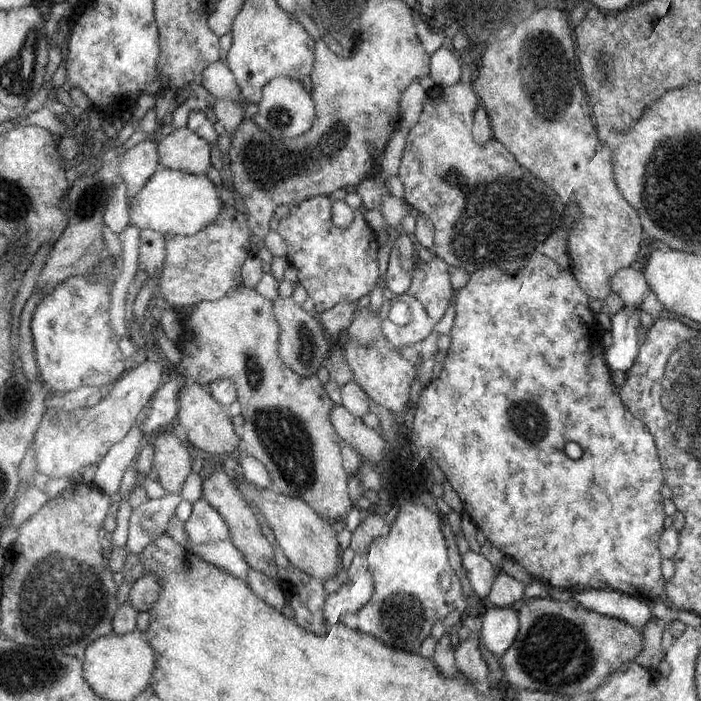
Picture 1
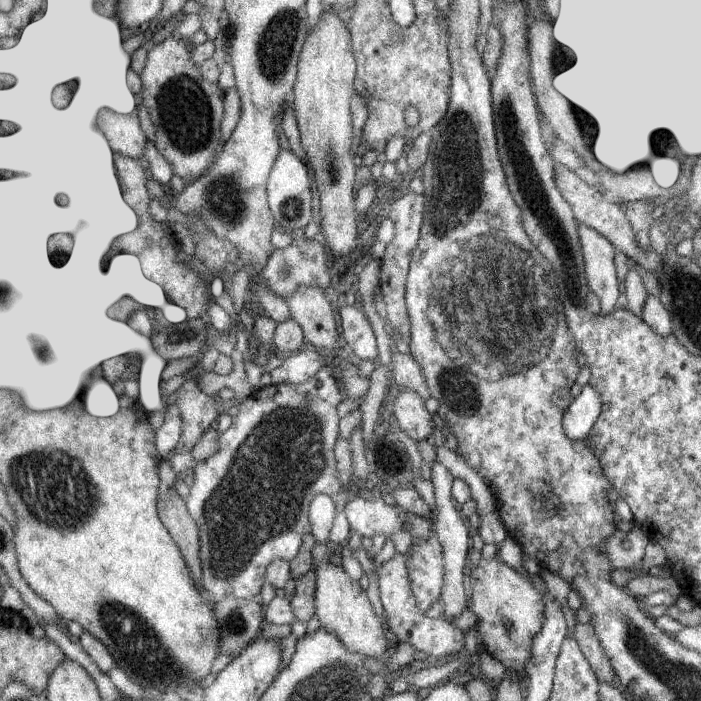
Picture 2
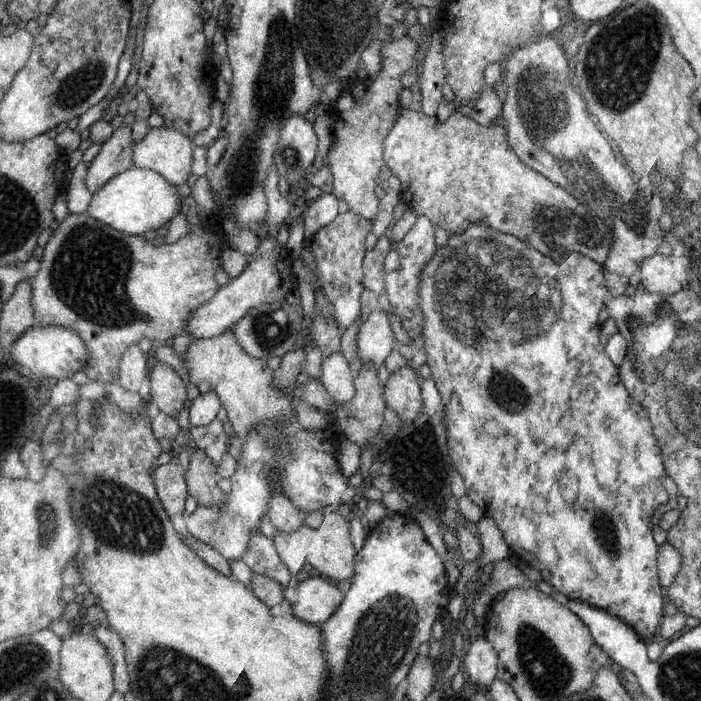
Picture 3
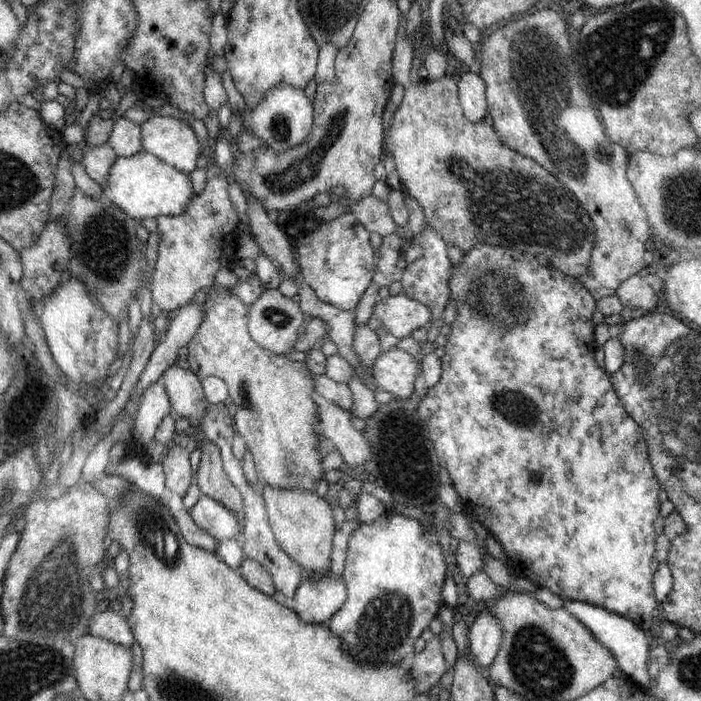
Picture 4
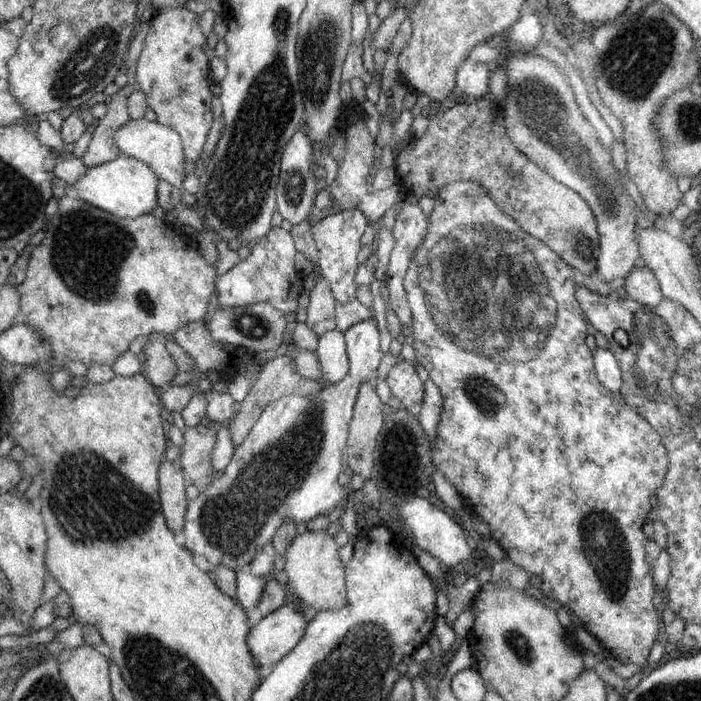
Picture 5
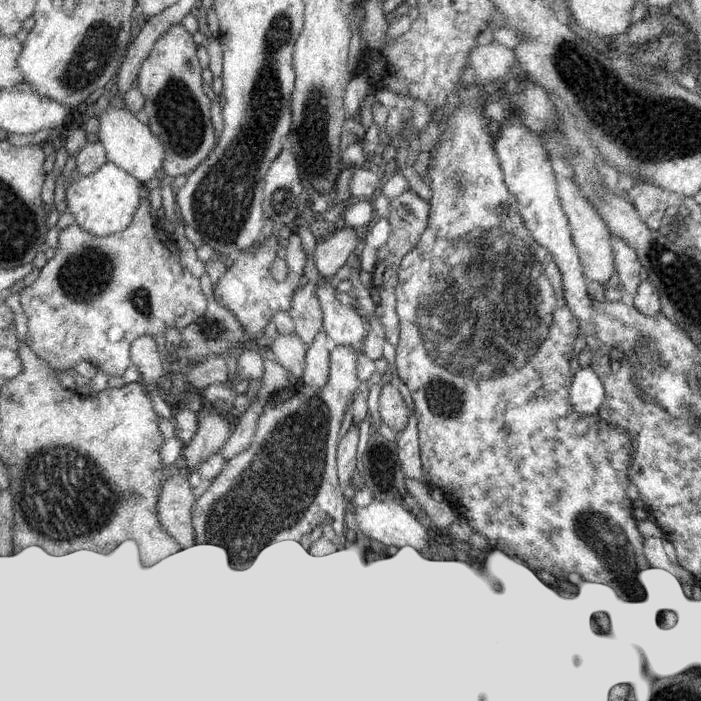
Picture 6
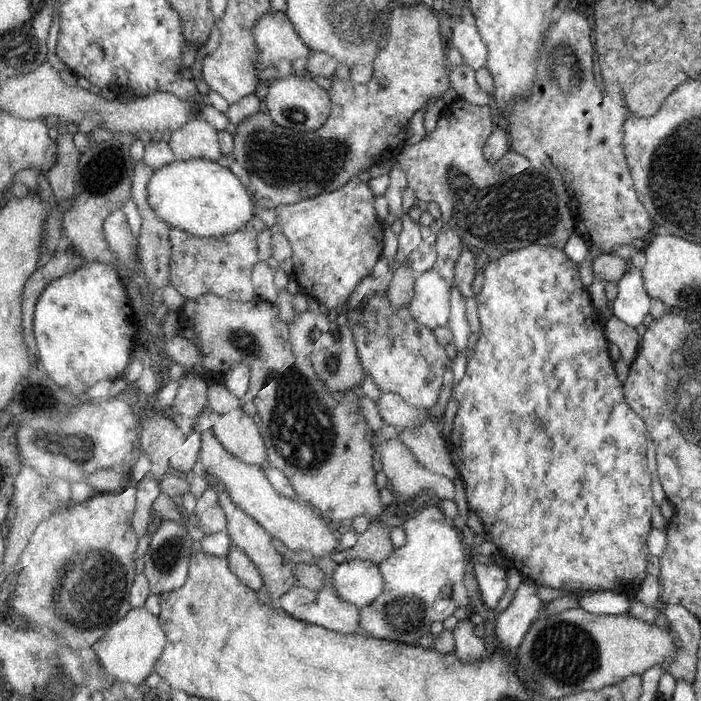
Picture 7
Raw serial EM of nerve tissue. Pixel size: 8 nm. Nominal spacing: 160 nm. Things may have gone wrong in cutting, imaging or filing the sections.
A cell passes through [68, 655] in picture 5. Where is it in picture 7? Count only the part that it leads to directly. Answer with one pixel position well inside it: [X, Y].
[131, 651]

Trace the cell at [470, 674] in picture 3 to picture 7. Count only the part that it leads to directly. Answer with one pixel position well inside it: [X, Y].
[513, 624]

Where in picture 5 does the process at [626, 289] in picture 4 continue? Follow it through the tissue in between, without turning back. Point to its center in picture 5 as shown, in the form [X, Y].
[641, 286]

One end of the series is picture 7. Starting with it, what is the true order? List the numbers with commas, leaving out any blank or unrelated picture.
7, 1, 4, 3, 5, 6, 2

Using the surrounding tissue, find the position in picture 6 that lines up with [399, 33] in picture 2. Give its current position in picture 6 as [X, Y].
[388, 29]

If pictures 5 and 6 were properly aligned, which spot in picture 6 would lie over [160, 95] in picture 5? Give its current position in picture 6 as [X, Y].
[157, 99]

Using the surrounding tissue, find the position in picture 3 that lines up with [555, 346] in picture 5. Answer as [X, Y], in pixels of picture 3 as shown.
[566, 340]

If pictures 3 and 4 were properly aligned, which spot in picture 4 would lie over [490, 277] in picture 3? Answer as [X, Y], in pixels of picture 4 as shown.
[500, 280]

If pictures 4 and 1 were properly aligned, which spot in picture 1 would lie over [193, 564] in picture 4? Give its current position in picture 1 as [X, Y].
[202, 574]

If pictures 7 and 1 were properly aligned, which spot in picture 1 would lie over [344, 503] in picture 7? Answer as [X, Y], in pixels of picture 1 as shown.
[332, 505]

